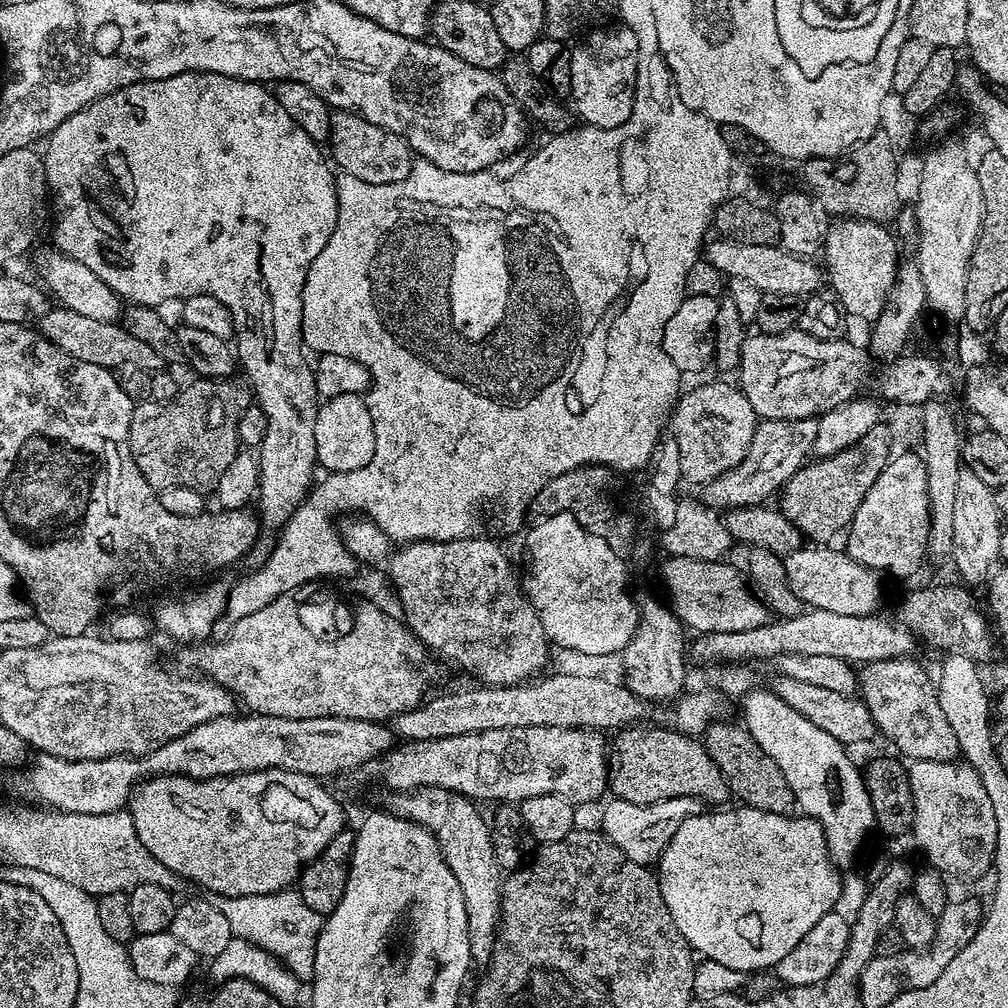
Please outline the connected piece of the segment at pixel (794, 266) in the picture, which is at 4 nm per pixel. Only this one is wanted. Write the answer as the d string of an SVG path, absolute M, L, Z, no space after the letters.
M715 239L707 241L706 258L725 278L746 278L746 282L752 283L762 294L769 292L797 298L807 298L821 287L821 269L817 265L816 269L811 259L790 254L775 243L743 244L737 240Z

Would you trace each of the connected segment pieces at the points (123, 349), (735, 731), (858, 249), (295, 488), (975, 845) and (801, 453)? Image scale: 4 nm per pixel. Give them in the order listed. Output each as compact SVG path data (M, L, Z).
M63 306L49 307L48 313L40 317L38 330L50 342L54 342L66 354L74 358L82 358L82 362L94 362L94 366L115 369L126 362L133 366L142 366L142 370L154 373L165 367L165 362L146 342L141 342L130 334L123 323L98 322L95 318L86 318L78 314L78 310L70 310Z
M720 723L708 725L708 731L702 736L702 743L710 758L714 758L718 770L722 770L729 793L733 797L737 796L741 805L779 816L793 815L797 811L794 790L790 790L790 782L786 782L786 774L782 774L778 762L774 762L774 758L770 758L770 754L766 754L766 750L758 746L758 742L754 742L743 723Z
M840 218L827 225L822 236L823 271L831 291L842 302L849 317L875 322L886 306L896 281L896 242L883 223L870 220Z
M183 72L182 74L174 74L165 80L143 80L137 84L131 84L125 88L114 90L105 96L99 96L90 106L78 110L78 114L74 114L70 118L66 118L66 122L62 122L62 126L58 126L52 131L52 135L47 141L47 144L49 143L48 149L43 149L42 157L45 164L45 178L48 180L48 187L51 192L50 200L54 205L54 220L55 216L57 220L56 240L54 240L55 247L59 248L60 251L67 254L70 258L74 258L78 262L90 266L90 270L94 270L94 274L98 274L98 278L102 278L102 282L106 282L110 286L110 290L114 290L117 296L123 298L125 301L134 304L160 306L163 300L183 302L194 294L210 294L214 298L218 298L218 302L222 302L222 306L226 306L226 310L230 310L232 321L234 322L235 359L238 361L241 369L244 367L244 372L248 375L249 381L247 380L247 383L250 385L251 395L254 397L255 403L265 412L266 416L266 434L258 447L258 459L260 462L258 504L260 500L261 508L259 508L259 511L262 513L263 523L267 527L269 524L270 527L277 527L276 529L279 529L281 526L287 524L288 519L296 513L296 507L308 499L308 493L314 484L312 475L318 472L316 447L314 446L314 422L316 421L320 404L318 403L316 394L313 365L310 363L310 360L304 357L304 352L306 353L306 341L302 334L302 326L300 325L302 322L302 290L306 282L306 274L310 270L314 258L318 258L318 254L322 254L322 246L326 246L326 242L330 242L330 234L334 234L334 226L338 222L338 198L336 197L336 176L333 169L326 163L325 153L324 156L320 153L321 145L317 141L312 140L310 134L306 134L306 130L302 130L302 126L298 126L298 122L294 122L294 118L290 118L290 114L286 114L286 110L282 110L282 106L278 106L275 95L269 89L267 92L266 89L267 87L264 84L256 84L253 80L239 80L238 78L230 78L226 74L214 74L213 72Z
M914 760L907 765L908 781L914 798L914 818L910 829L916 835L916 844L924 851L929 865L941 876L956 880L976 880L993 871L998 842L998 822L994 818L994 806L990 806L990 794L982 786L982 778L963 762L934 762L933 760Z
M760 420L750 450L730 470L703 485L702 499L710 508L727 510L763 505L777 495L788 479L803 468L816 444L816 420Z

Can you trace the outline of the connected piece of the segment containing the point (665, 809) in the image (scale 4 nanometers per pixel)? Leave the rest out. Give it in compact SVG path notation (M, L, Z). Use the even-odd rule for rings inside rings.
M692 796L682 798L666 798L665 800L655 800L653 804L635 804L625 800L609 799L609 804L605 806L604 813L600 816L599 827L603 835L607 836L626 858L634 858L634 862L655 865L660 859L660 855L666 850L670 838L686 822L686 818L698 816L702 811L701 801Z

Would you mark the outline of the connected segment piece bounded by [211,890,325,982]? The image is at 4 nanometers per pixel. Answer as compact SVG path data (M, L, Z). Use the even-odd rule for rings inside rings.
M285 890L253 896L212 896L211 902L229 920L233 936L254 942L254 946L262 946L262 950L278 957L299 980L311 981L316 939L320 937L325 917L310 910L310 906L302 902L299 891Z

